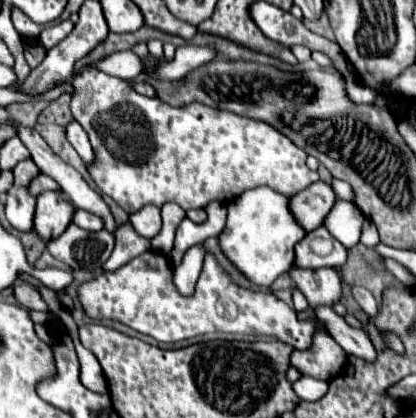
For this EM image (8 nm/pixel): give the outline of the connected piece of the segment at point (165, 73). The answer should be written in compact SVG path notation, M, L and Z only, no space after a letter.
M183 45L183 47L177 47L175 59L163 63L157 69L155 77L161 79L161 81L183 79L191 69L215 59L215 53L217 51L211 45Z

